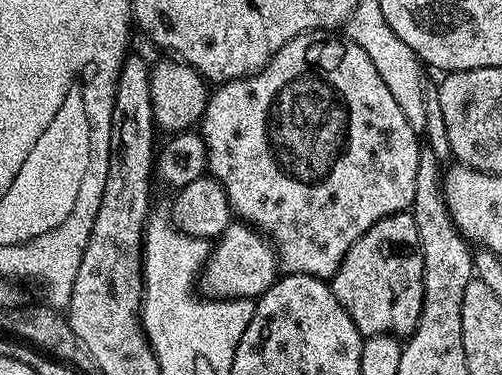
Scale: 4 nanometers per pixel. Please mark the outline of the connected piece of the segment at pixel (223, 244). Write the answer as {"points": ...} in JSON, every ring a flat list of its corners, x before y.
{"points":[[236,219,226,227,224,234,215,238,198,281,203,292,212,299,255,299,275,283,277,276,276,250,251,225]]}

